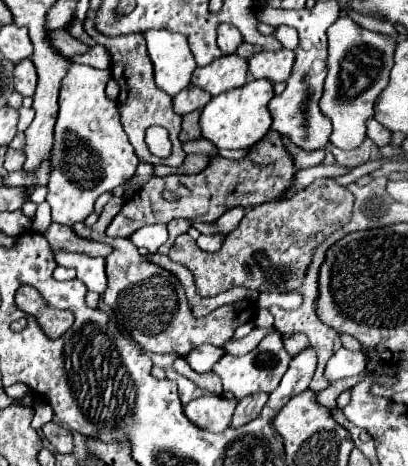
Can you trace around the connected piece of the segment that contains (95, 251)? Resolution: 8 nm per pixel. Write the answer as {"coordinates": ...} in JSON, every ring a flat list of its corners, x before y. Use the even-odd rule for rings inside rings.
{"coordinates":[[51,224,49,230,43,234,49,244,53,246,53,250,69,250,69,252,81,252,81,254,89,254,89,256,107,256,111,252,111,246,103,244,103,242,95,242,95,240,85,240,79,238,72,227]]}

